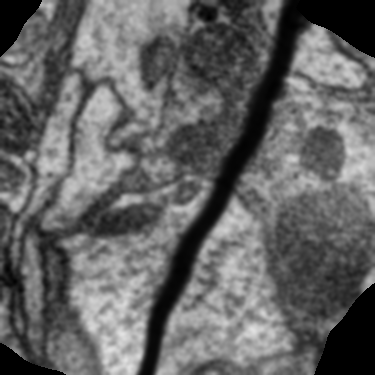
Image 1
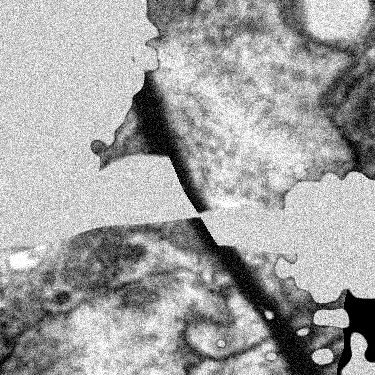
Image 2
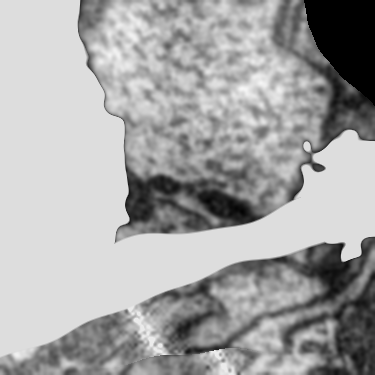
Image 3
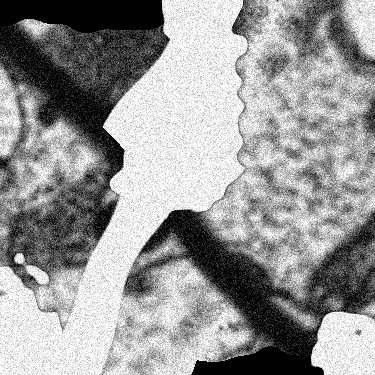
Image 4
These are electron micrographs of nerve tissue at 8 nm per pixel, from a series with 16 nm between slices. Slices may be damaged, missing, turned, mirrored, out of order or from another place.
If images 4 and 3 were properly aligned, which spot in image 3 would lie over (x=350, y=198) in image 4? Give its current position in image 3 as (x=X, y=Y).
(x=293, y=119)

